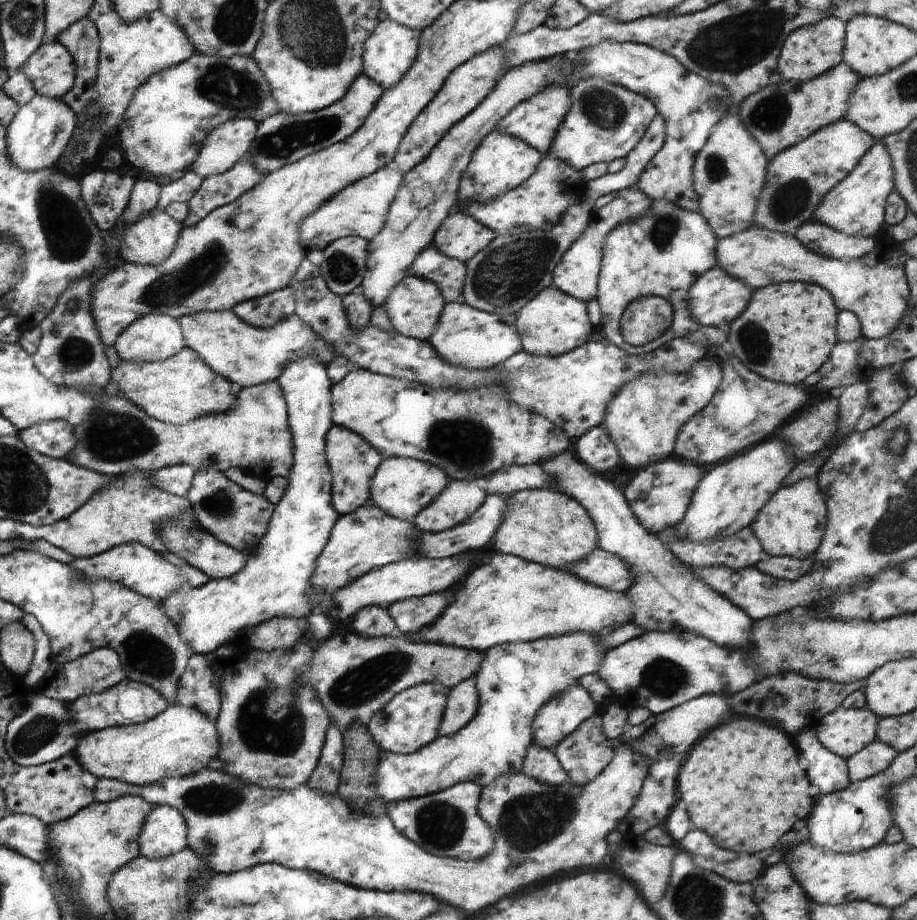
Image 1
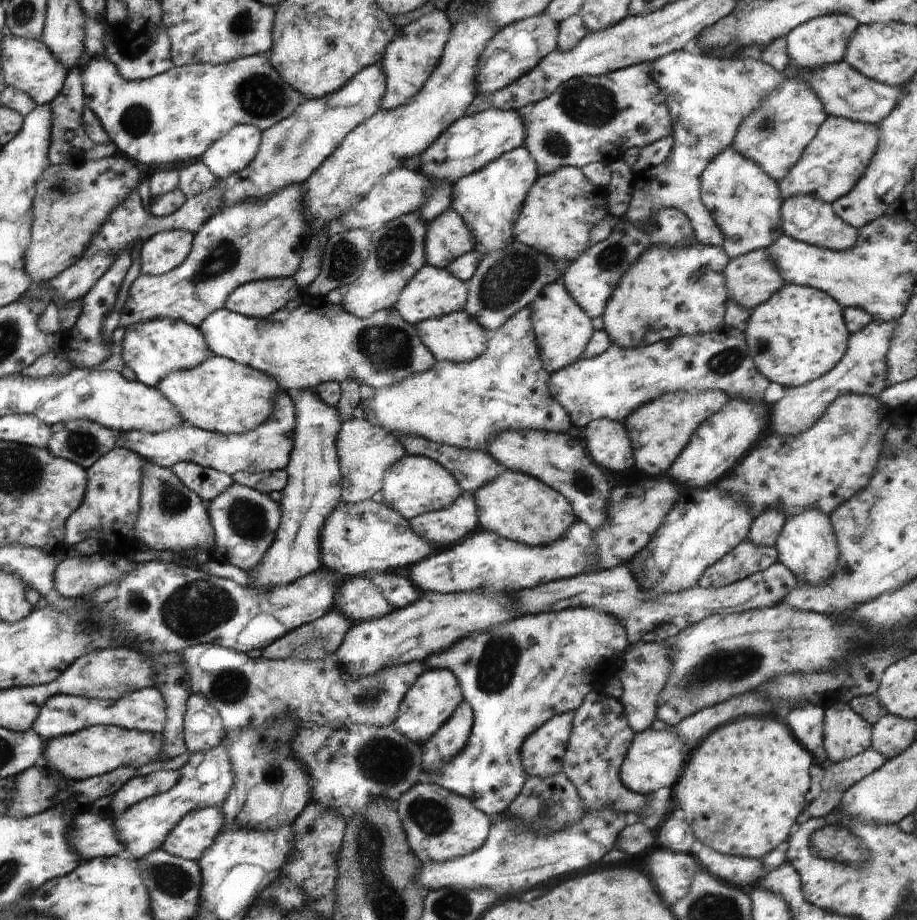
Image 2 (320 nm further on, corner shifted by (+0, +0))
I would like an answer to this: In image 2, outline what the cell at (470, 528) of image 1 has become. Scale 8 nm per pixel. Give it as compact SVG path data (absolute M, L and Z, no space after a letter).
M372 499L359 503L344 503L341 500L321 532L323 564L350 578L380 569L406 571L433 552L436 552L433 544L418 536L409 526L408 519L386 503L376 503Z

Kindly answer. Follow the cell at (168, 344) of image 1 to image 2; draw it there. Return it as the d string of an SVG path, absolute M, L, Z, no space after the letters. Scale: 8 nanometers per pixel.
M154 319L126 327L122 350L125 366L135 374L135 380L149 387L156 387L171 373L189 371L216 355L200 328L172 319Z

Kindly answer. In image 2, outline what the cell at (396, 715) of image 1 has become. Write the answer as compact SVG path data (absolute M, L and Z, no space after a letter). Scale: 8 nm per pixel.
M426 669L404 695L393 725L413 743L422 745L452 716L462 701L459 682L451 670Z

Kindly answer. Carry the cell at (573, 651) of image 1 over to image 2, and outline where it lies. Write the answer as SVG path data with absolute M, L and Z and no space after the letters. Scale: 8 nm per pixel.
M578 607L561 611L518 615L517 617L512 617L507 621L501 622L498 626L495 626L489 631L468 635L466 638L457 640L450 648L436 652L436 654L431 654L424 662L426 668L447 668L452 671L452 674L454 674L459 682L464 701L472 707L473 729L471 730L470 738L463 750L460 751L449 763L446 763L438 773L428 773L425 769L421 770L422 782L430 782L443 786L450 792L469 798L473 801L475 807L484 812L485 815L492 816L506 812L507 808L512 804L512 801L518 796L518 794L520 794L525 780L528 777L523 770L520 756L523 740L526 740L527 736L530 736L530 734L532 734L537 728L540 728L547 720L551 720L553 716L567 712L574 713L577 708L580 708L584 697L591 690L595 689L594 684L592 683L594 682L594 676L598 676L602 670L606 670L609 666L615 668L614 662L617 660L618 656L621 656L628 646L630 646L630 643L627 641L626 629L620 618L611 615L602 609Z

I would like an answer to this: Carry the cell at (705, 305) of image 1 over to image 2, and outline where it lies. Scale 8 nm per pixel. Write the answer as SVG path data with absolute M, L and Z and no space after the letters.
M758 249L731 259L722 274L728 300L752 310L786 284L768 249Z

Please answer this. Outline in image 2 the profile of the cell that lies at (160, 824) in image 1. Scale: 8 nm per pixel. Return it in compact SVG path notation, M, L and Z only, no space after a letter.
M219 807L192 811L169 833L162 847L173 855L198 861L215 842L225 818Z

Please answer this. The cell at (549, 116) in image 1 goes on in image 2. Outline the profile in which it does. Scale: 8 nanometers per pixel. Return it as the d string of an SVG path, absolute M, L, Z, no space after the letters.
M491 108L470 117L464 115L444 130L421 154L419 172L436 181L448 181L456 185L463 176L479 171L507 152L522 147L524 128L518 111Z

